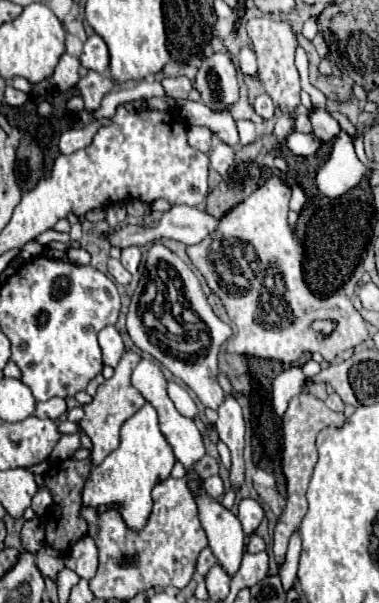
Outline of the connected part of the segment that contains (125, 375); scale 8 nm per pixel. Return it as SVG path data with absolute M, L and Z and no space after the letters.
M126 351L118 363L118 367L114 369L114 377L104 381L92 403L88 405L82 405L84 409L84 419L78 423L80 429L92 439L92 445L94 445L94 451L92 451L92 463L98 465L110 451L114 451L118 445L120 445L120 427L146 403L144 397L140 395L138 389L132 387L130 383L130 375L132 375L132 369L138 365L140 361L140 355L138 353L132 353L132 351Z

